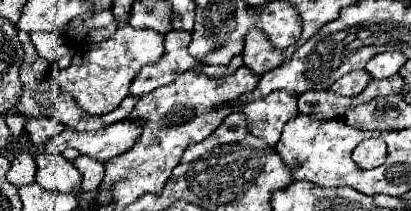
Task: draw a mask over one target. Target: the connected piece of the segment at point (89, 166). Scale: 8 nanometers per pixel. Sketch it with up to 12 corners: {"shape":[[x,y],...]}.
{"shape":[[79,156],[73,160],[83,174],[81,192],[97,190],[105,176],[101,162]]}

